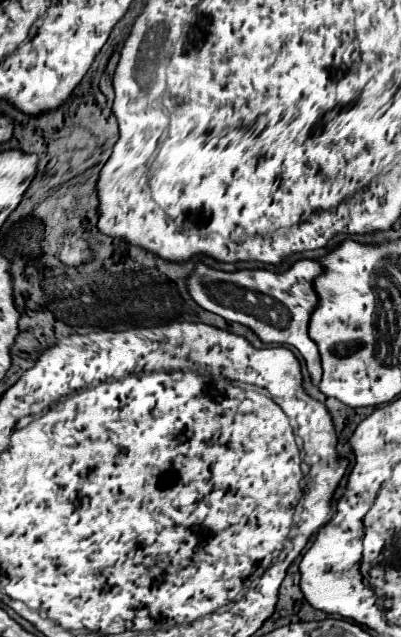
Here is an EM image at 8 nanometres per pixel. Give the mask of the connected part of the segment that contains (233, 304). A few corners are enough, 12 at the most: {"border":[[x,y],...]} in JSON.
{"border":[[316,260],[286,272],[188,278],[198,306],[248,326],[264,344],[294,346],[312,384],[320,354],[308,338],[318,306]]}

